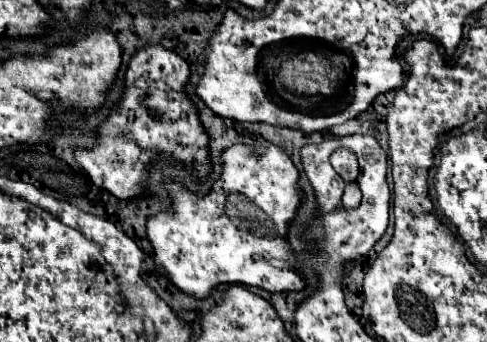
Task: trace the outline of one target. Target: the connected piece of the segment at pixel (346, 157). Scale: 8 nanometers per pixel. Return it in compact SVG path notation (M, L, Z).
M336 150L332 156L330 156L330 162L334 166L334 170L338 174L344 174L344 172L358 172L358 162L354 158L354 152L350 150Z

